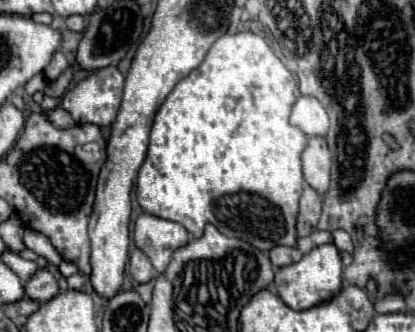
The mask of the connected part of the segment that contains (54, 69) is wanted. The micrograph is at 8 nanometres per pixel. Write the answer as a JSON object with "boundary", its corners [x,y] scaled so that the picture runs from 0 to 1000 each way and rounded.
{"boundary":[[[135,154],[130,172],[125,172],[125,184],[120,184],[120,196],[106,208],[106,232],[111,232],[111,244],[116,244],[116,250],[130,244],[159,202],[164,202],[159,172],[154,172],[145,154]]]}

